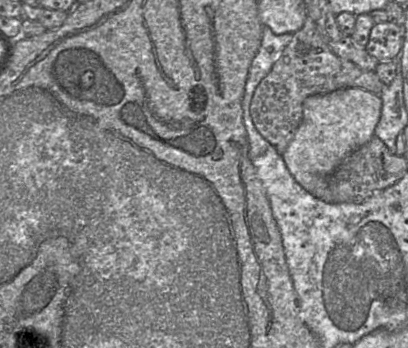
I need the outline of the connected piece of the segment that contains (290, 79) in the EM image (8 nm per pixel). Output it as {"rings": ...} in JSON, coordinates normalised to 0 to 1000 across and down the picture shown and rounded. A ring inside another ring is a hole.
{"rings":[[[752,46],[743,78],[718,98],[657,216],[630,247],[615,296],[615,330],[635,382],[694,443],[740,342],[743,293],[762,273],[875,250],[931,273],[944,250],[917,204],[895,204],[814,149],[789,115],[775,66]]]}

